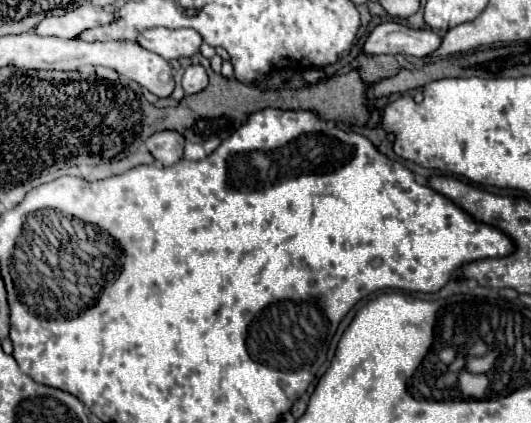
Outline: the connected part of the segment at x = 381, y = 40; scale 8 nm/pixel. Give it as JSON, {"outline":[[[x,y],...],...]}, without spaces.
{"outline":[[[393,21],[377,25],[365,45],[363,51],[369,55],[415,55],[415,57],[425,57],[427,53],[435,51],[437,45],[441,43],[441,37],[435,31],[419,31],[411,29]]]}

